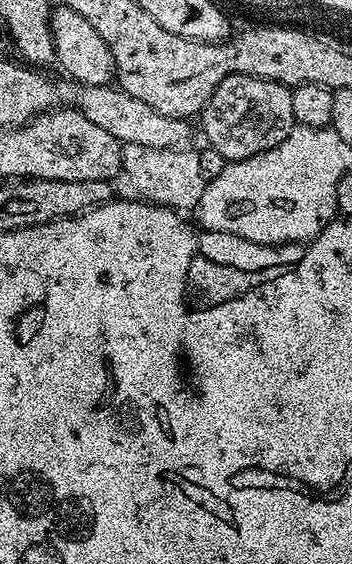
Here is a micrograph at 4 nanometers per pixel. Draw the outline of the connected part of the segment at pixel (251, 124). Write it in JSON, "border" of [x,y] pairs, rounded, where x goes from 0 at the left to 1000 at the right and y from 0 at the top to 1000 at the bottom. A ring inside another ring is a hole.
{"border":[[[659,131],[645,135],[599,163],[599,177],[574,191],[565,215],[571,230],[582,236],[591,264],[622,270],[642,287],[676,287],[702,284],[702,277],[724,277],[736,270],[759,270],[781,262],[781,255],[804,255],[815,241],[832,232],[841,218],[835,186],[830,184],[832,160],[824,154],[793,149],[781,142],[759,142],[736,135],[702,135],[699,131]]]}

